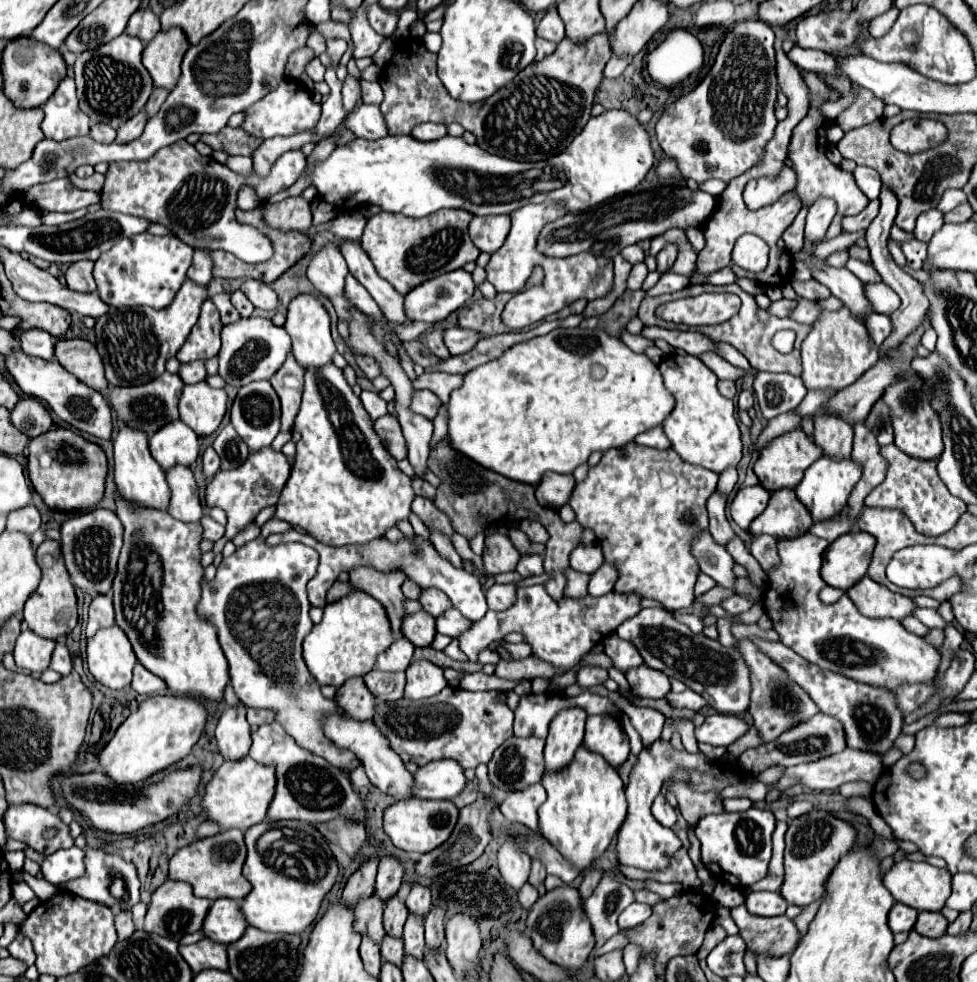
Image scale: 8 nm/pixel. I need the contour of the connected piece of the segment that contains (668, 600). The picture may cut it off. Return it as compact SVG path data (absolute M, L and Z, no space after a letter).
M629 442L629 444L623 444L621 448L613 448L613 450L607 450L603 454L603 458L599 460L597 466L591 466L589 472L587 472L587 478L583 482L579 482L569 498L569 506L573 508L575 516L577 516L577 522L583 526L583 528L593 528L595 534L597 534L597 540L603 548L603 554L605 554L605 560L607 562L615 562L617 570L619 570L619 580L615 584L615 590L617 592L637 592L645 598L653 598L657 602L661 602L665 606L665 610L673 612L673 610L683 610L695 600L693 596L693 586L695 586L698 574L700 573L699 566L697 566L697 560L691 556L691 550L689 550L689 544L691 540L697 536L697 532L701 530L707 530L709 528L709 518L707 518L707 508L705 508L705 502L707 498L715 492L717 488L717 480L719 476L709 472L707 468L697 468L693 464L687 464L685 460L681 460L673 450L655 450L655 448L645 448L645 446L639 446L635 442Z

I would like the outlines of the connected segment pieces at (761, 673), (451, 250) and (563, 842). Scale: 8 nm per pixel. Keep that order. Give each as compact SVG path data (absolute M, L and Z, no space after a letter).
M747 638L739 640L737 650L741 652L741 656L745 656L745 664L749 664L749 670L751 670L753 692L749 702L749 714L753 718L755 728L761 732L763 742L773 742L793 724L801 720L809 720L815 714L819 714L819 708L817 704L813 704L809 694L799 684L793 684L793 680L789 680L789 674L781 666L773 664L769 656L763 656L763 652L751 640Z
M441 210L427 218L409 218L401 214L379 212L377 216L369 218L361 244L375 264L379 276L385 278L393 288L397 288L397 292L407 294L425 280L463 268L463 264L477 260L479 250L467 234L471 218L473 214L465 210Z
M579 746L577 756L573 758L569 768L561 768L561 772L545 772L541 778L541 784L547 790L547 800L539 808L539 832L567 860L571 860L575 868L587 870L601 858L613 836L619 832L627 814L627 800L617 768L605 764L603 756Z

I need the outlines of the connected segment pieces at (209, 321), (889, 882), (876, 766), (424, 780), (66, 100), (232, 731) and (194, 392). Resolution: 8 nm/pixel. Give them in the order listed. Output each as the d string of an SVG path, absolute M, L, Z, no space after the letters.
M211 300L201 306L201 316L193 326L191 334L187 336L185 344L177 352L179 362L193 362L193 360L207 360L217 356L219 352L219 332L223 324L219 320L219 312Z
M897 862L883 878L885 888L901 904L915 910L937 912L951 894L951 874L927 862Z
M845 748L841 754L787 768L785 776L797 776L801 778L803 786L819 790L835 790L841 784L855 780L875 784L883 772L881 758L883 756L877 756L875 752L857 752L853 748Z
M437 760L417 770L413 794L417 798L453 800L463 792L465 784L467 778L461 764L457 764L455 760Z
M65 78L55 94L43 104L45 120L41 130L45 138L67 140L73 136L89 134L89 116L79 110L73 78Z
M239 702L237 706L225 708L217 722L215 738L223 758L239 760L249 754L251 736L249 736L249 724L245 720L245 712L247 712L247 706Z
M207 382L185 386L179 400L181 420L197 434L213 434L227 412L227 394L225 390L211 388Z

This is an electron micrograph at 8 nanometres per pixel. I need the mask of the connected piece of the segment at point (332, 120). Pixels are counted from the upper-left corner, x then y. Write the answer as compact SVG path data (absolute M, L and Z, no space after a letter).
M327 68L325 82L329 84L331 94L329 94L329 98L323 102L323 114L321 114L321 120L319 120L317 126L313 128L313 132L321 134L321 136L333 132L333 130L345 120L345 116L347 116L347 112L343 110L343 102L341 102L341 86L343 86L343 84L337 80L333 68Z

